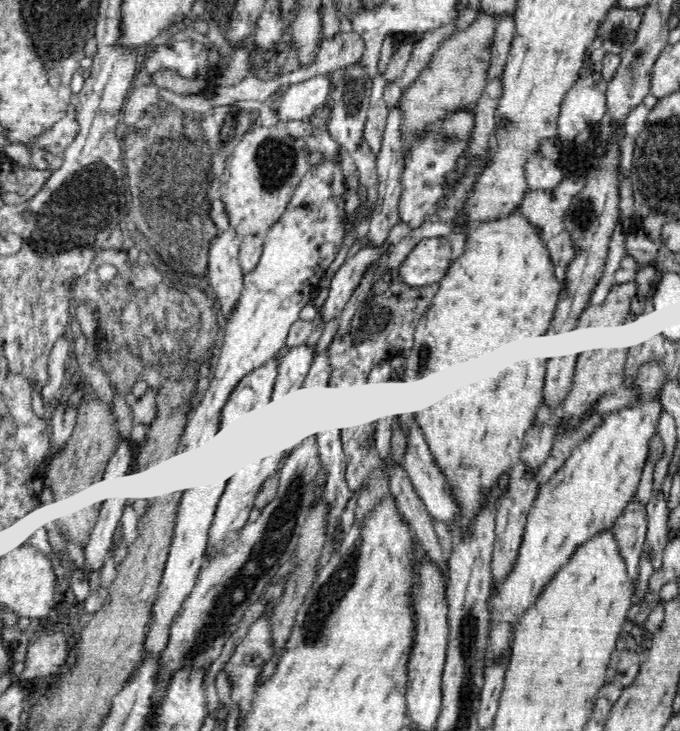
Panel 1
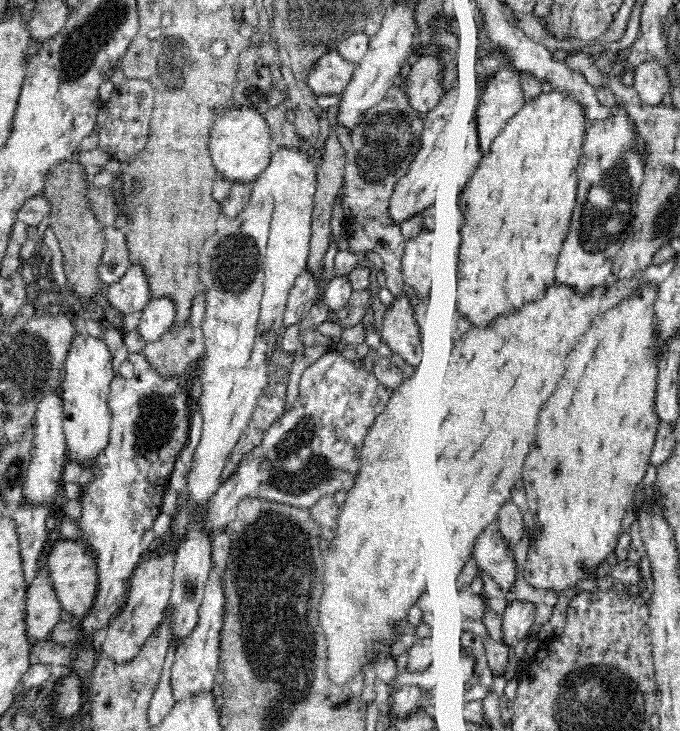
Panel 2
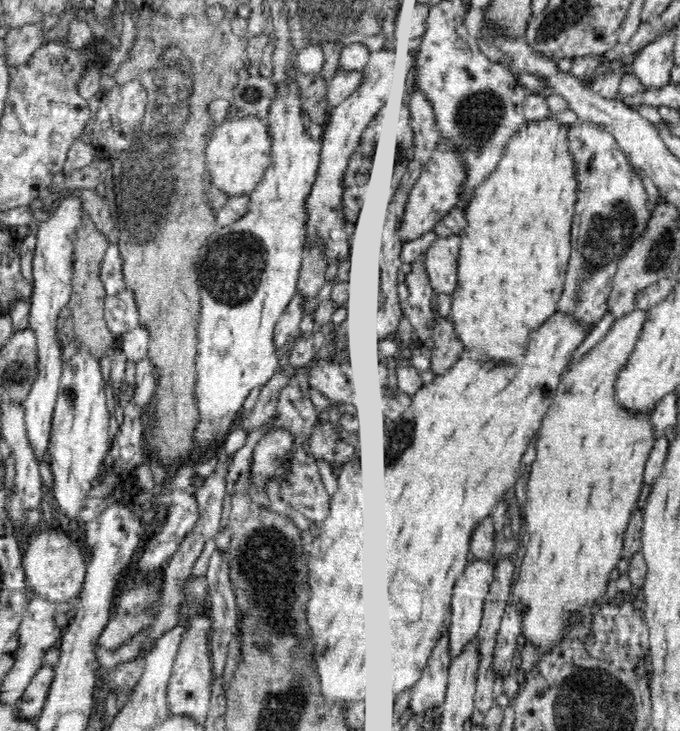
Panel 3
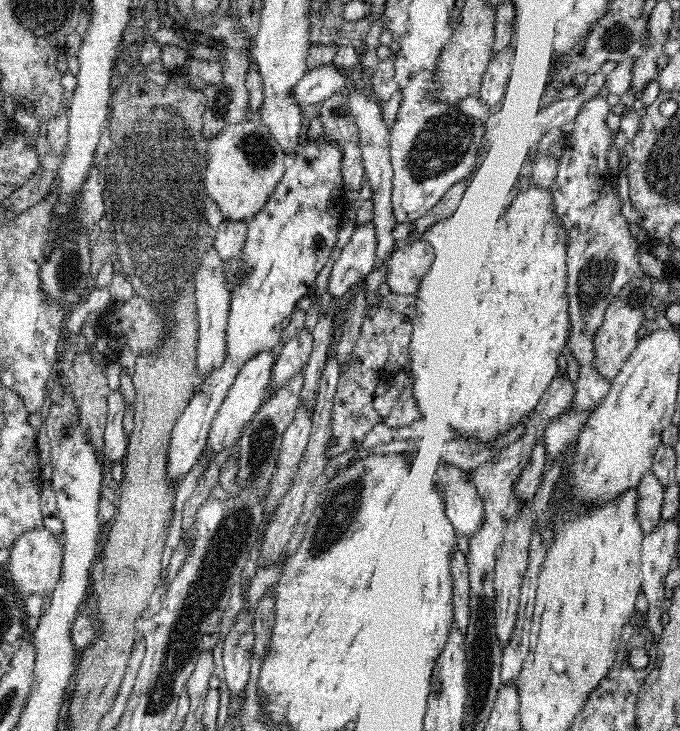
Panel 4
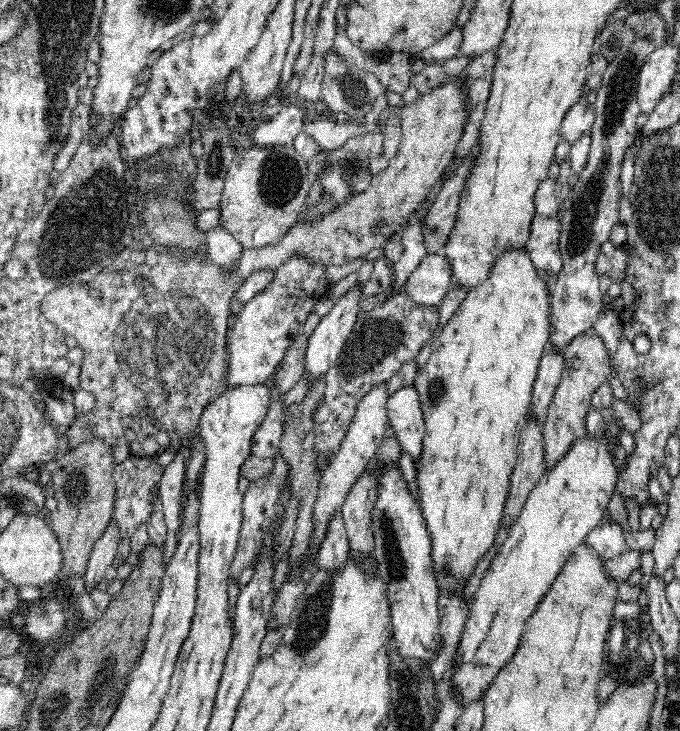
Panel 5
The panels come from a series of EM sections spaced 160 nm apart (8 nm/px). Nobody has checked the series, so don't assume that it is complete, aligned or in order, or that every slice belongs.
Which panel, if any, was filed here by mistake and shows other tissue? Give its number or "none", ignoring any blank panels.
none

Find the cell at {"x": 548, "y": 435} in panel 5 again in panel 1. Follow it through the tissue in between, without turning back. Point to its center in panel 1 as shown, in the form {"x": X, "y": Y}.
{"x": 602, "y": 365}

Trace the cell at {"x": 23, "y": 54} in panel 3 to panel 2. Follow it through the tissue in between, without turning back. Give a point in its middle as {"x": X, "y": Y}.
{"x": 50, "y": 17}

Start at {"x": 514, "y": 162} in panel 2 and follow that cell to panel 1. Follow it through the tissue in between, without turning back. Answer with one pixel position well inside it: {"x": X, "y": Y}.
{"x": 474, "y": 350}

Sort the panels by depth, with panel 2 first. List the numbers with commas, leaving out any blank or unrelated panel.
2, 3, 4, 1, 5

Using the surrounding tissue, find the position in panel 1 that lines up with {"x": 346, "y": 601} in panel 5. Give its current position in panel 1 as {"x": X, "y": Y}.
{"x": 348, "y": 619}

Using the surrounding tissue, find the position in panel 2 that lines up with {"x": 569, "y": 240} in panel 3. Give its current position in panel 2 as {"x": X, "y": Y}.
{"x": 563, "y": 239}

